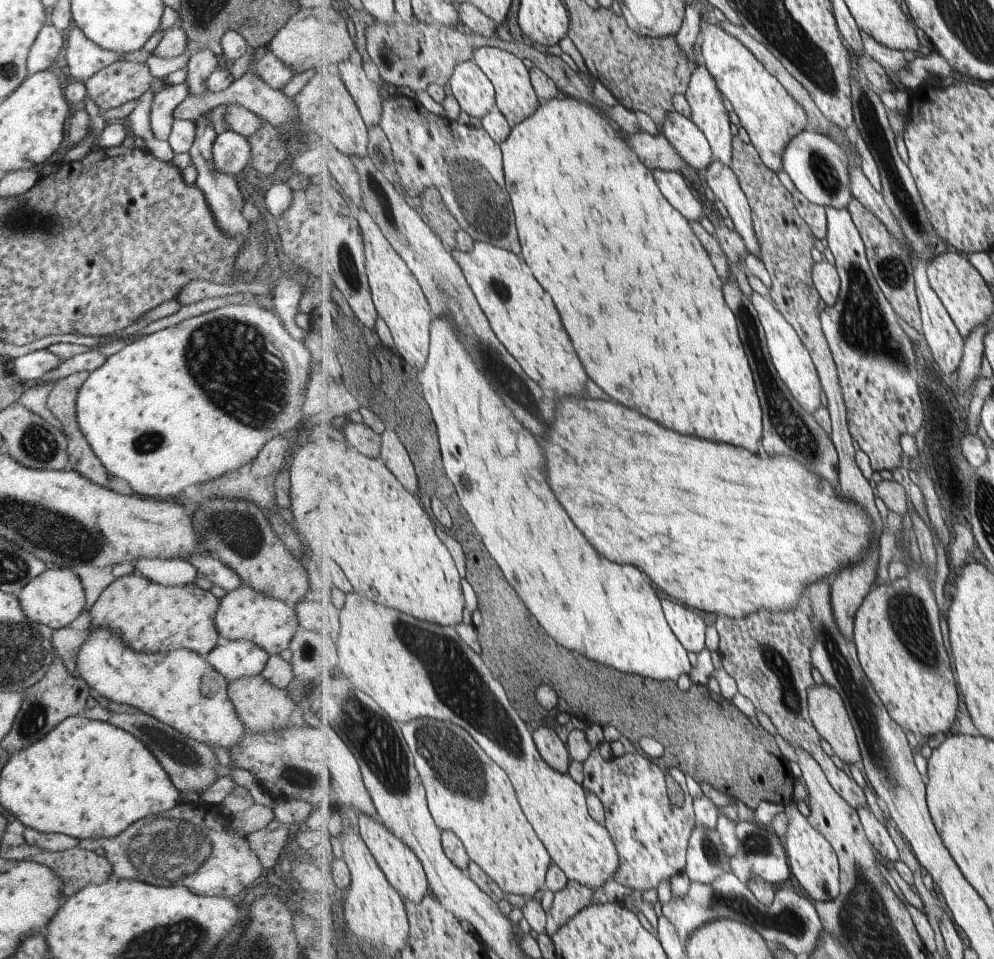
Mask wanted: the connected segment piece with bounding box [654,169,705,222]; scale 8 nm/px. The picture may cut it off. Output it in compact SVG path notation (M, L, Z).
M657 169L654 171L654 175L662 193L683 216L686 216L691 222L699 222L705 216L703 204L693 194L687 180L680 173Z

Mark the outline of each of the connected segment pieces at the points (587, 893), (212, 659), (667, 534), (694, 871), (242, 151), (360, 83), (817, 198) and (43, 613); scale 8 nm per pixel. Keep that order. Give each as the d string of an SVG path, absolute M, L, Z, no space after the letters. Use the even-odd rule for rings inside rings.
M569 879L565 890L554 893L550 912L547 914L547 935L552 938L567 920L589 906L593 900L593 894L595 894L593 887Z
M219 640L205 656L206 661L227 681L259 675L268 654L249 641Z
M566 397L565 399L557 398L556 401L558 402L558 410L556 411L556 419L553 423L553 428L551 428L551 432L549 432L549 440L545 442L545 454L547 454L547 460L549 460L549 482L551 482L551 488L557 492L557 496L559 496L559 500L563 502L565 510L571 514L573 522L583 530L583 534L587 534L587 538L591 540L591 544L593 544L603 556L611 558L613 562L635 564L635 566L639 566L641 570L645 570L645 572L653 578L655 586L661 588L661 590L671 596L671 598L675 598L675 600L683 602L683 604L687 604L687 606L691 606L691 608L697 608L697 610L704 610L705 612L714 612L717 616L723 615L724 617L731 617L734 619L742 619L747 615L759 613L760 611L790 611L791 609L796 609L799 606L800 600L805 597L804 590L807 590L809 585L822 581L826 577L829 577L829 580L832 580L846 567L860 563L864 560L872 543L875 542L876 526L874 525L872 516L866 511L866 508L843 496L841 486L837 489L835 487L823 486L823 480L817 472L811 470L802 462L796 461L792 456L777 455L775 457L767 457L762 454L752 453L750 450L747 450L747 448L727 443L713 442L704 438L683 436L683 434L679 434L679 432L675 432L675 430L669 430L669 428L665 428L665 426L653 422L651 418L643 416L639 410L625 408L623 404L617 404L617 402L585 400L585 398L573 399L572 397Z
M698 823L689 838L687 866L684 872L693 883L709 884L726 873L733 873L732 858L725 855L721 834L715 828Z
M227 129L215 135L211 152L216 169L233 178L243 170L251 156L248 140Z
M353 62L339 63L334 70L346 82L350 94L354 96L363 118L366 119L366 125L369 128L375 128L375 126L382 128L384 101L381 98L379 86L371 81L361 66L357 66Z
M805 130L797 135L784 152L784 170L799 189L811 202L819 206L832 206L836 209L847 209L854 199L852 191L852 158L839 143L825 132Z
M50 567L27 583L15 596L23 614L33 622L49 629L62 629L87 609L84 586L71 570Z

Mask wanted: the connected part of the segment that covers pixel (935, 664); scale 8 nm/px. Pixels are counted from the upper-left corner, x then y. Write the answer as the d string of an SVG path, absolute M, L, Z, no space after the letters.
M924 562L921 568L914 565L902 579L873 588L865 597L854 620L854 643L858 648L863 670L878 691L879 698L885 703L895 722L906 731L917 732L928 738L933 737L933 734L949 735L959 712L955 672L945 648L941 614L929 582L931 579Z

